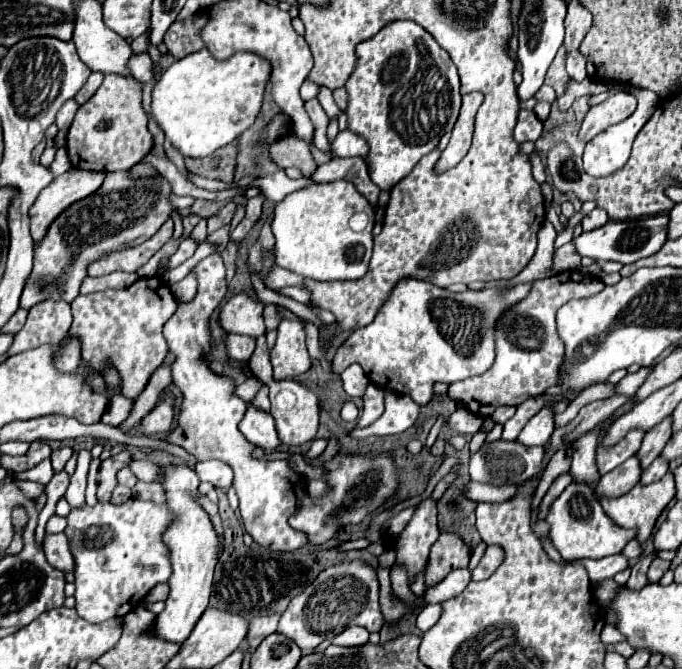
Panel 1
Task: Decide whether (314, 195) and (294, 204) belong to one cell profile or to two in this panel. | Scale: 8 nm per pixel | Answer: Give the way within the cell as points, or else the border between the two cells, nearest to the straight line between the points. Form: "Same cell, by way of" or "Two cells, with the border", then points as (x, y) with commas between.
Same cell, by way of (304, 199)

